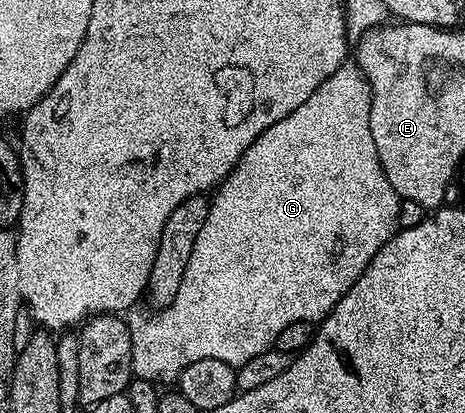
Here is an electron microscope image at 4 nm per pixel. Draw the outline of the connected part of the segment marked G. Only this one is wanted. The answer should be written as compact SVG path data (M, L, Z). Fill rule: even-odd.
M346 60L332 73L325 82L315 90L290 116L278 120L278 124L270 124L246 152L238 160L238 164L218 189L211 195L208 215L202 224L202 232L198 232L198 240L194 244L194 252L190 252L190 264L186 264L186 276L182 276L182 288L178 288L178 296L174 296L171 304L159 312L152 312L147 318L144 314L132 312L127 315L128 331L132 337L132 373L142 380L150 380L157 384L175 383L180 373L194 360L222 360L222 364L240 367L261 352L273 349L278 340L278 332L283 332L290 324L299 322L319 323L346 296L346 292L362 276L362 272L374 260L374 256L397 232L400 226L398 208L400 195L394 192L390 180L386 180L386 172L382 168L382 160L378 148L374 144L374 136L370 132L370 108L372 93L366 76L355 61Z

